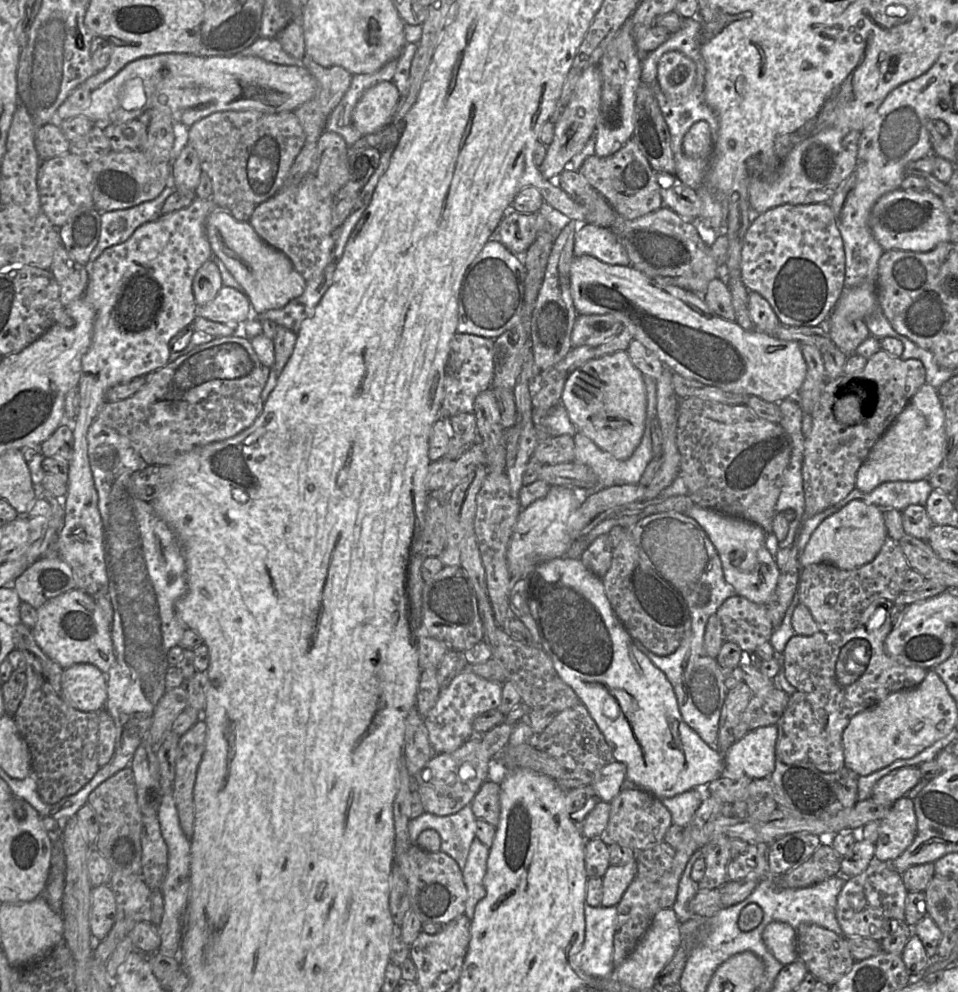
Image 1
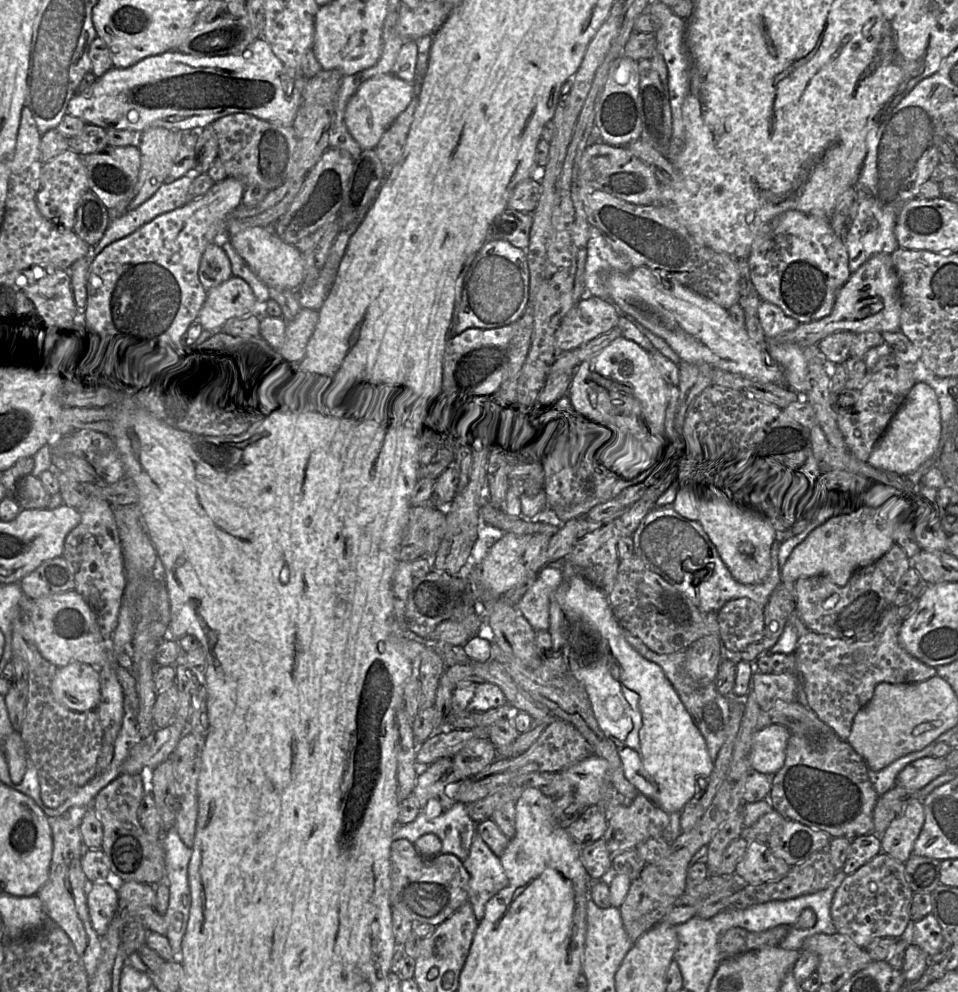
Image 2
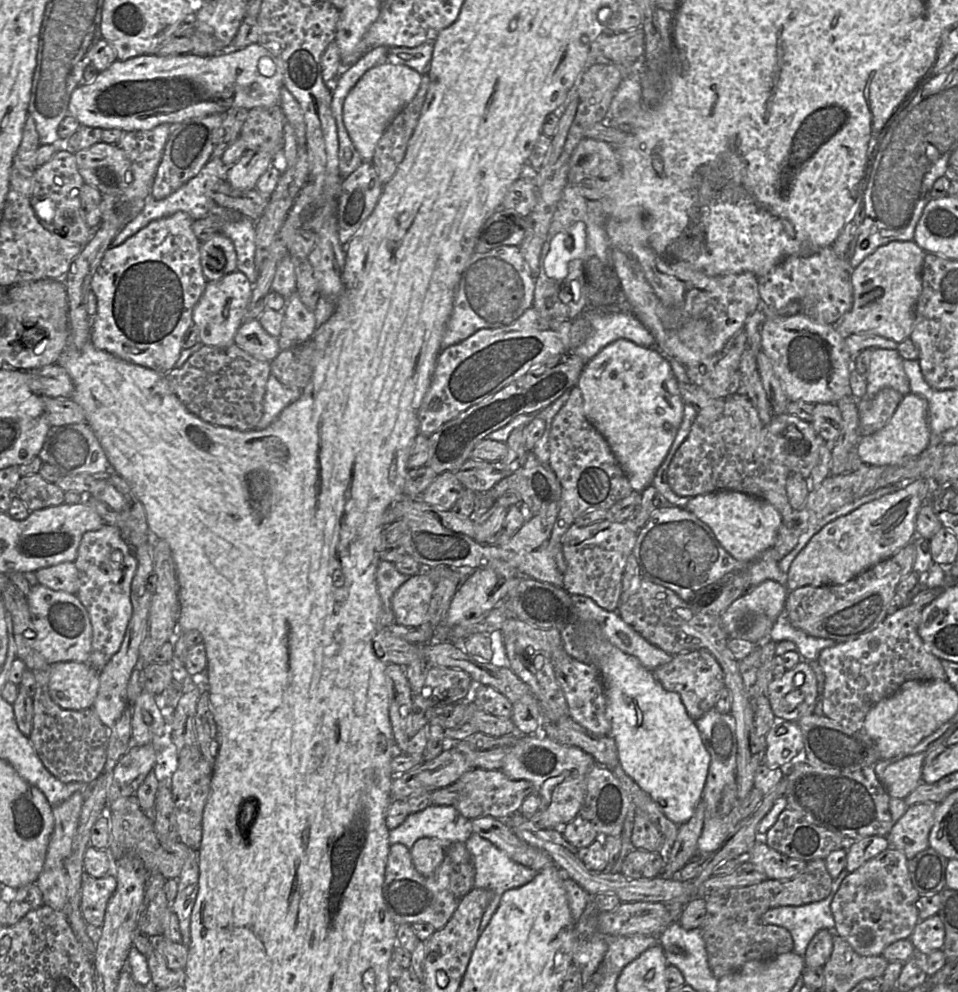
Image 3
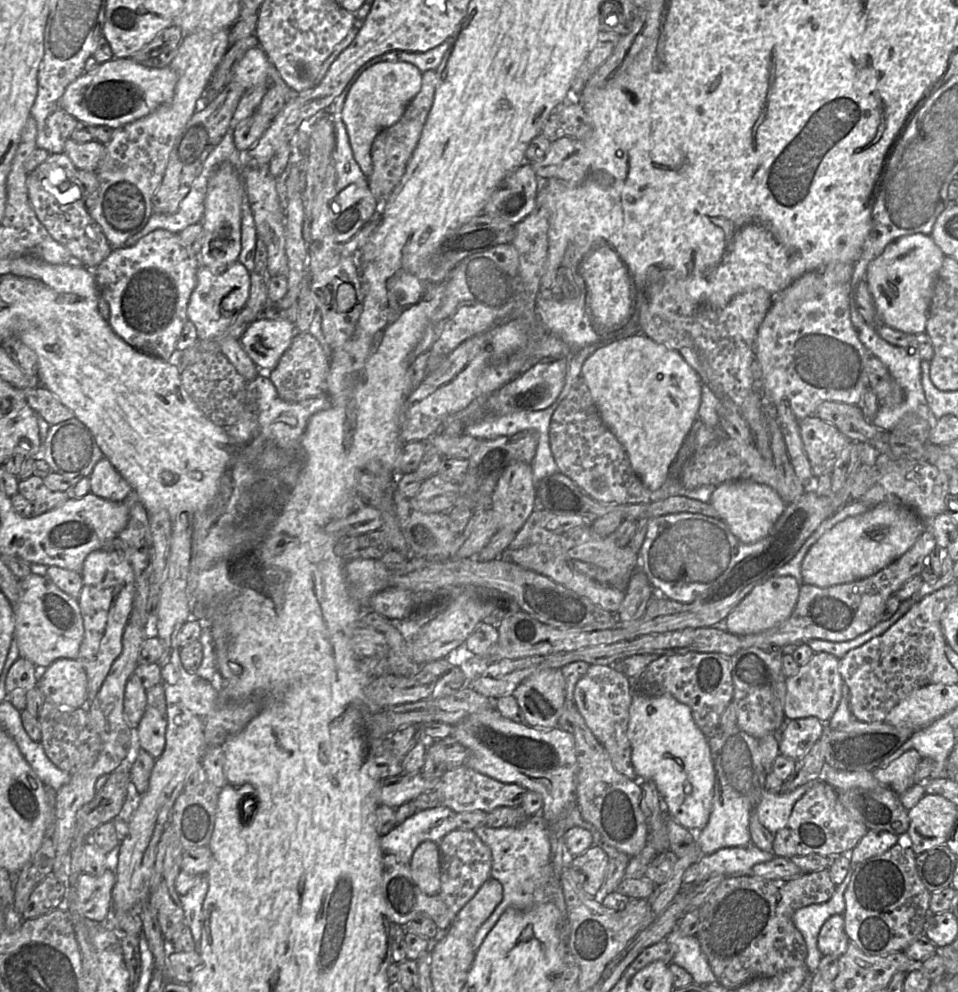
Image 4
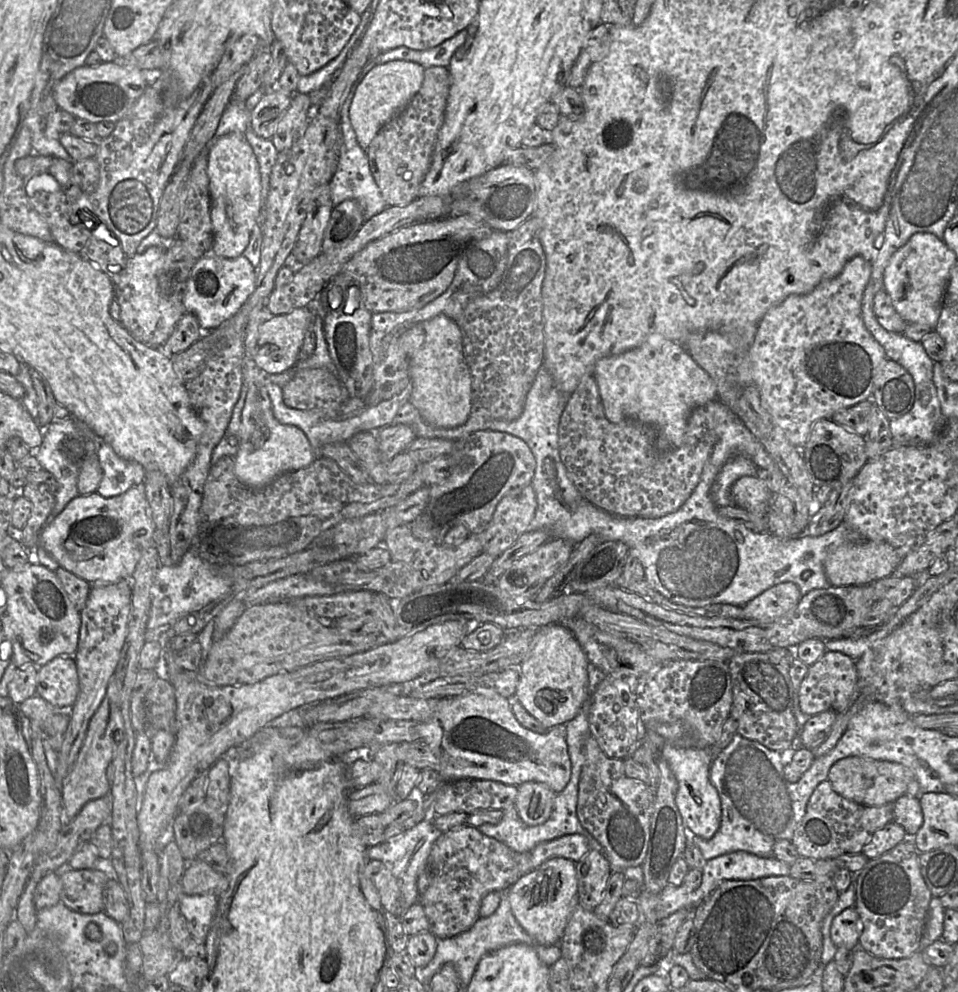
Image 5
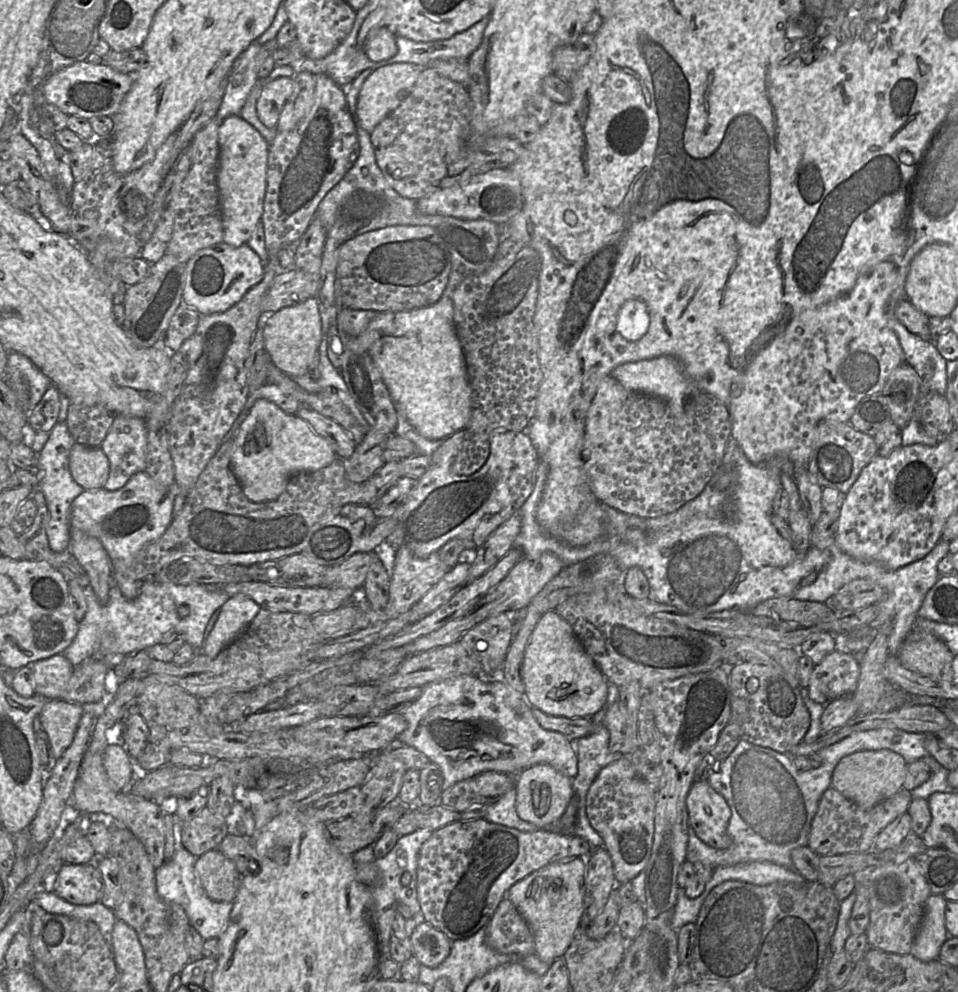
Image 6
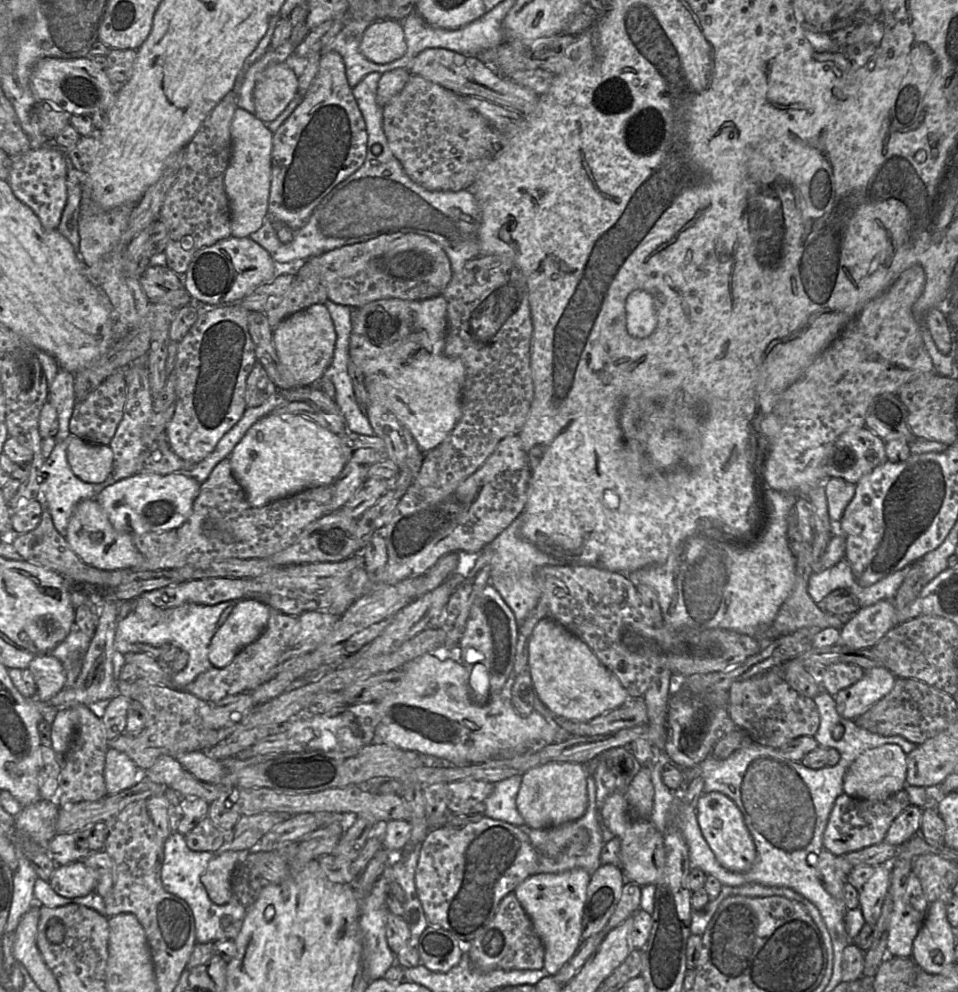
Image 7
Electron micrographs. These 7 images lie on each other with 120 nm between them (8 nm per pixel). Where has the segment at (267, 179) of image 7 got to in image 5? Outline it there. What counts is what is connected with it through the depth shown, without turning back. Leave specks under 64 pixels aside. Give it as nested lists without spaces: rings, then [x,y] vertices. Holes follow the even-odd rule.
[[[239,132],[228,133],[214,138],[208,147],[209,193],[211,199],[210,216],[213,227],[213,245],[211,251],[219,257],[236,258],[242,255],[247,247],[251,232],[256,223],[259,223],[261,205],[261,177],[259,164],[251,145],[245,136]]]

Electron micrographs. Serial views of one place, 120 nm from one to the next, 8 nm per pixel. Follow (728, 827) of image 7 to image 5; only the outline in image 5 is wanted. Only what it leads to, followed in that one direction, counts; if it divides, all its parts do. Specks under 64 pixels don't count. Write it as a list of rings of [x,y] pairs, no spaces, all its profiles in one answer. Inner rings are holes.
[[[663,736],[662,746],[658,750],[660,756],[667,761],[678,783],[675,802],[689,832],[704,839],[714,836],[721,823],[721,803],[716,788],[710,781],[709,769],[712,764],[710,749],[686,747],[682,741],[668,741]]]

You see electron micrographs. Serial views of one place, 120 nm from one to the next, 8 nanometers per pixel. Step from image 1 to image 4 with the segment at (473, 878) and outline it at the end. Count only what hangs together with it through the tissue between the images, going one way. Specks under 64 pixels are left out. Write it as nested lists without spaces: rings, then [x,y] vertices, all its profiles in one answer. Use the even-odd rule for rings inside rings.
[[[541,813],[529,817],[527,821],[516,827],[492,828],[479,826],[474,829],[475,834],[491,850],[492,868],[490,876],[499,881],[503,888],[501,902],[474,936],[472,944],[475,952],[507,908],[512,907],[520,911],[526,911],[537,900],[541,899],[550,899],[558,907],[562,917],[561,931],[563,931],[563,940],[568,947],[567,907],[563,890],[559,883],[559,876],[556,875],[551,865],[550,835],[552,831]]]

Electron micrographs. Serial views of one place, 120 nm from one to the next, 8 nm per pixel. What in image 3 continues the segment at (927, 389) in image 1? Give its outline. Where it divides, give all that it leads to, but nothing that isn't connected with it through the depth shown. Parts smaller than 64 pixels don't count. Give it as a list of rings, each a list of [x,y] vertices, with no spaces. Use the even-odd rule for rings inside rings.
[[[910,392],[903,396],[895,413],[877,432],[860,438],[857,453],[866,465],[899,465],[908,458],[919,456],[930,444],[927,400]]]

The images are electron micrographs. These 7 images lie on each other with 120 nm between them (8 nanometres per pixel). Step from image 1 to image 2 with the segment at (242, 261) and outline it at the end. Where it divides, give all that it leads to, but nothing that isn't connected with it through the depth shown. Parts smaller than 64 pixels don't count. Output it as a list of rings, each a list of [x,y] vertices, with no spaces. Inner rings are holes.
[[[249,227],[226,235],[253,273],[268,287],[298,289],[304,279],[303,258],[294,245],[283,242],[271,228]]]

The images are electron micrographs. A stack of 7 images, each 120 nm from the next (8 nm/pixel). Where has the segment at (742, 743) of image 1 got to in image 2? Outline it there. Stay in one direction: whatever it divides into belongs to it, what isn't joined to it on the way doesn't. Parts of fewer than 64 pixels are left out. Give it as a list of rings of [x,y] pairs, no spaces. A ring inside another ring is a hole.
[[[780,724],[756,732],[751,744],[751,769],[769,776],[776,774],[784,765],[790,736],[789,729]]]

